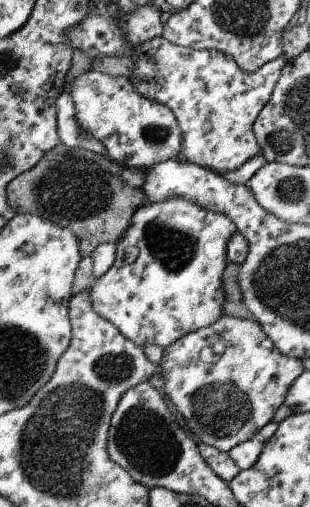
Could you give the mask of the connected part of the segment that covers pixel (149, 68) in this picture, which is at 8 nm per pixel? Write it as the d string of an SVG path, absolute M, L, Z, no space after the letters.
M162 36L137 44L132 52L135 70L130 78L135 89L167 105L177 117L183 136L178 158L183 163L196 164L220 174L235 171L258 155L254 124L289 60L279 56L251 74L243 72L238 61L229 54L176 45Z

